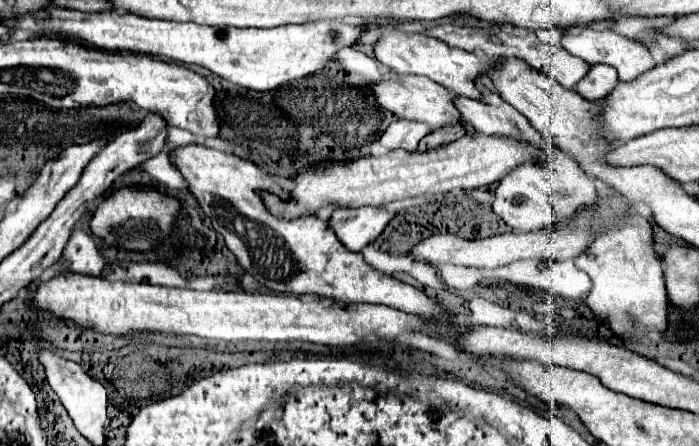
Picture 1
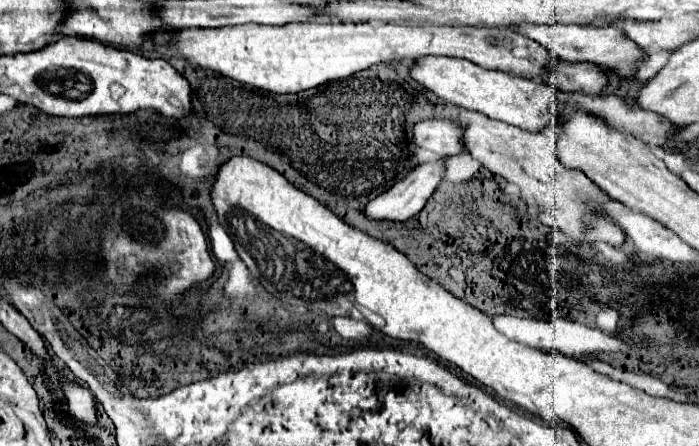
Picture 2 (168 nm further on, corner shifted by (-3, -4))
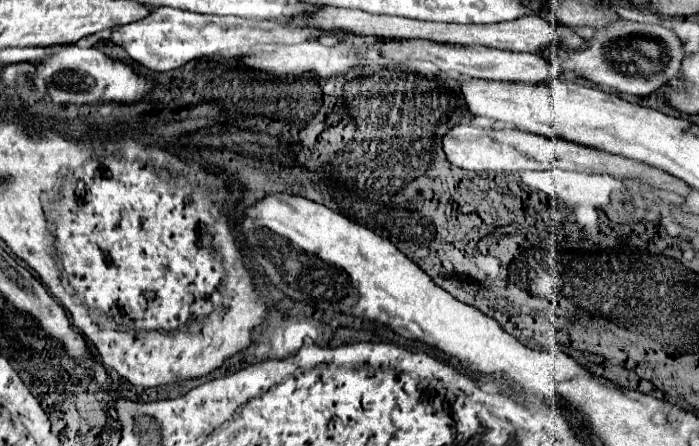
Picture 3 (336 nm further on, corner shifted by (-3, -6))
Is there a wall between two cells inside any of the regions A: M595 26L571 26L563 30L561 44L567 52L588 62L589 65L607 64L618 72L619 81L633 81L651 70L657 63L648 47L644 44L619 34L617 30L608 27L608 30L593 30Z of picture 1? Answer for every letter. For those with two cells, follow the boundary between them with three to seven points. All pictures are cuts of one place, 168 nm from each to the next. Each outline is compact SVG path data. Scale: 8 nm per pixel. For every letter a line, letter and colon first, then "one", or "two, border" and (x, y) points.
A: one

